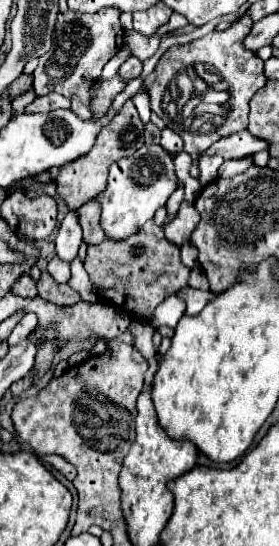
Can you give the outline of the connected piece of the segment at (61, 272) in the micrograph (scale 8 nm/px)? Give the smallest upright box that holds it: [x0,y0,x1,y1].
[49,256,71,282]

